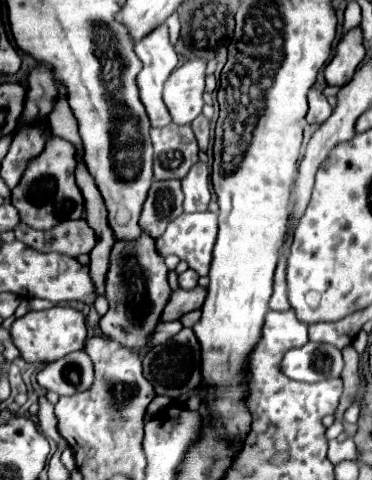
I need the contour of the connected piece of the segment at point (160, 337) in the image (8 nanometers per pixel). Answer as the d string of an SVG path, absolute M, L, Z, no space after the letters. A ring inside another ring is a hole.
M180 320L160 322L158 328L156 328L156 332L154 332L154 336L152 336L152 342L150 342L150 344L152 344L152 346L156 346L156 344L164 344L164 342L170 340L172 336L176 336L182 328L184 328L184 326L182 326Z

